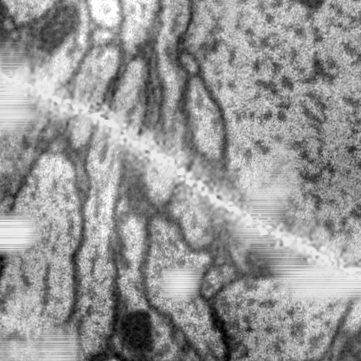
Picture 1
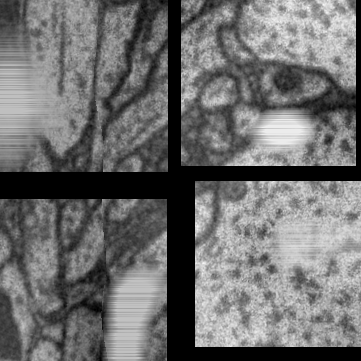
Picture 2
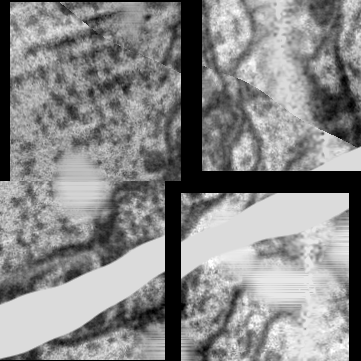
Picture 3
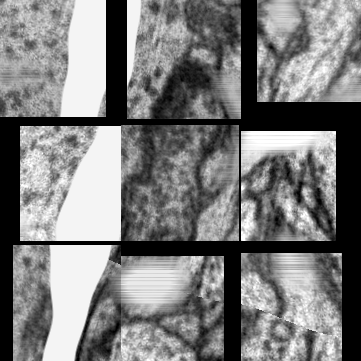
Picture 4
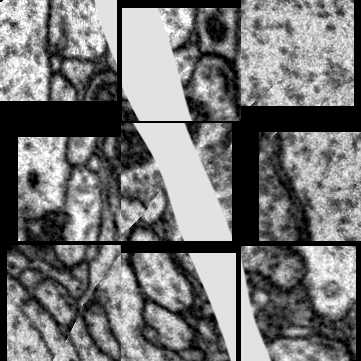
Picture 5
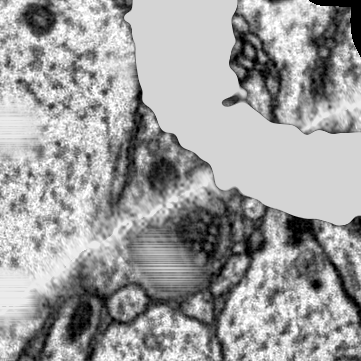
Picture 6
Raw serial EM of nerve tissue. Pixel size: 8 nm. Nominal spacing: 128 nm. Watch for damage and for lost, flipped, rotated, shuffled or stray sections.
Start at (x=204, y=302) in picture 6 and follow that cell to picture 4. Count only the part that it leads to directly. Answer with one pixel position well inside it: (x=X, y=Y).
(x=187, y=325)

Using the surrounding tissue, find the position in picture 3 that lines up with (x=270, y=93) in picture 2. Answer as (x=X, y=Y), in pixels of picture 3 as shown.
(x=93, y=255)

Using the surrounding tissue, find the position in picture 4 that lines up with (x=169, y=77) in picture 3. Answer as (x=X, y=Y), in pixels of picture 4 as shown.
(x=155, y=68)

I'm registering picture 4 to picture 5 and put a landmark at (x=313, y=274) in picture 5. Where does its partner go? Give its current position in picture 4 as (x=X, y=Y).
(x=162, y=30)

